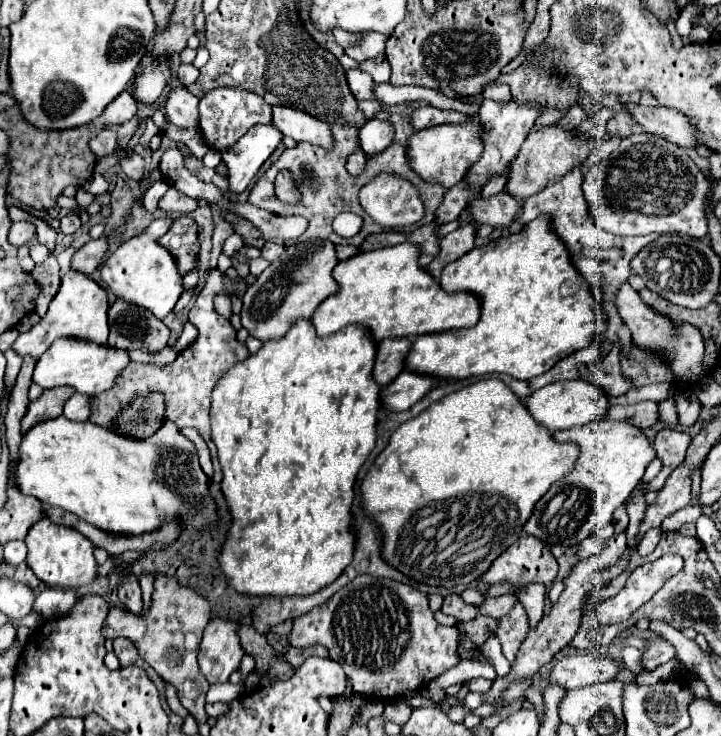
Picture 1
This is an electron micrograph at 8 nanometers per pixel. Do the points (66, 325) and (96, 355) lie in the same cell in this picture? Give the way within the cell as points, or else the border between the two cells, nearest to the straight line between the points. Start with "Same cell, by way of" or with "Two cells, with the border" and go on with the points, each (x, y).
Two cells, with the border (36, 361), (59, 338), (75, 338), (75, 340), (93, 342), (96, 345), (106, 345)

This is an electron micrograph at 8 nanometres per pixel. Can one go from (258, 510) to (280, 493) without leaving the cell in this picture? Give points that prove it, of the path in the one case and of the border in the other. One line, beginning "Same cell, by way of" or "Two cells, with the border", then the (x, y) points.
Same cell, by way of (260, 509)

